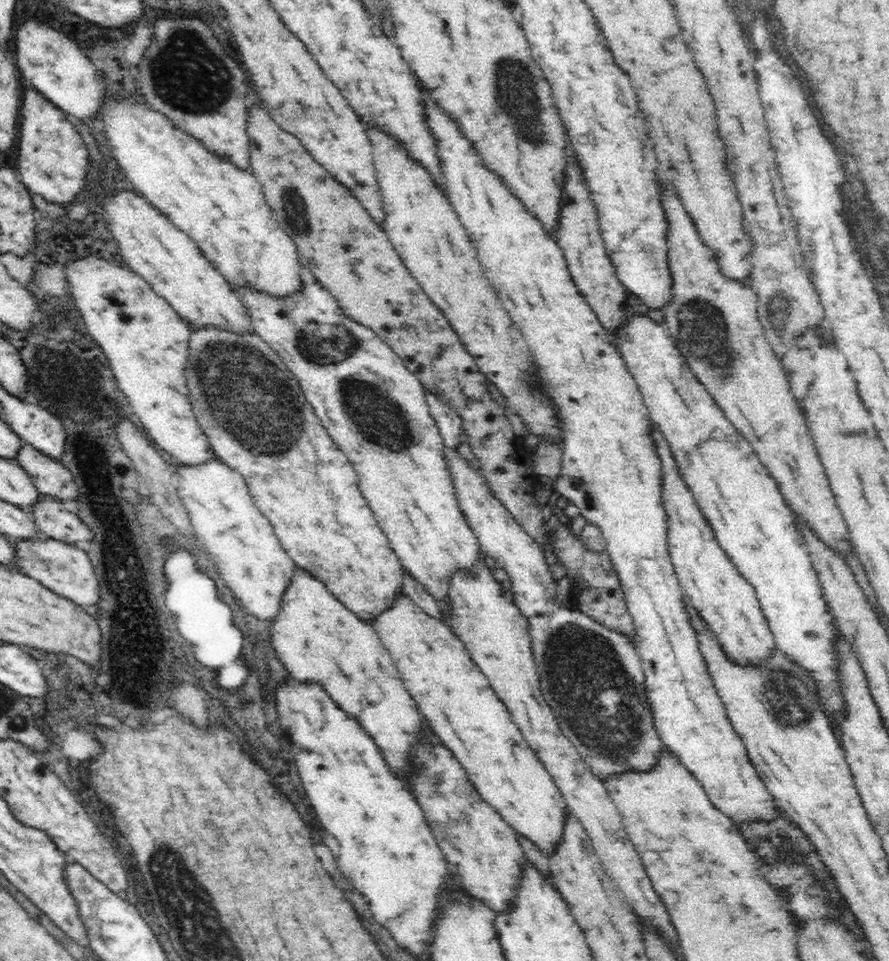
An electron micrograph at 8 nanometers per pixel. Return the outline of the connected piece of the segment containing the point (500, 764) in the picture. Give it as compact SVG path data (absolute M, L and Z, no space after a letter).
M398 594L396 600L372 620L372 626L386 644L408 692L428 718L434 734L458 756L482 798L498 808L514 830L550 852L554 848L550 842L556 842L563 832L565 801L508 714L508 707L498 698L464 644L444 622L426 614L406 594Z

